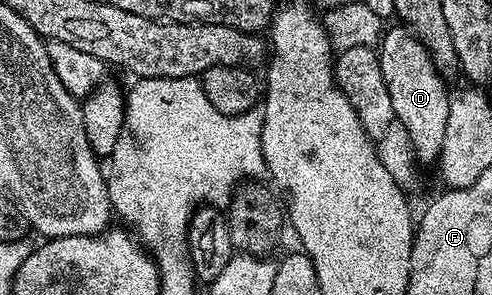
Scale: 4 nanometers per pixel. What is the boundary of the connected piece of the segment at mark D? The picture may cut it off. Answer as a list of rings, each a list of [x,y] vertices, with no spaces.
[[[402,24],[389,25],[382,31],[377,46],[381,76],[389,88],[389,100],[393,104],[395,121],[409,132],[409,140],[420,163],[438,163],[441,144],[445,144],[445,124],[449,120],[449,104],[452,95],[447,94],[444,75],[433,64],[429,52]]]

